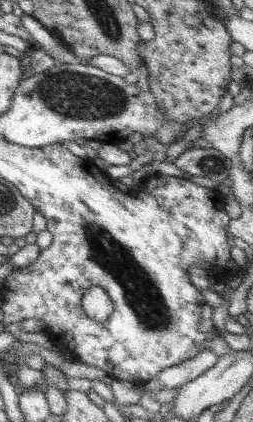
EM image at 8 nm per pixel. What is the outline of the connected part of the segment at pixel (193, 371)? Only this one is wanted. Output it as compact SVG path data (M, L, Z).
M202 349L198 355L182 361L174 367L164 369L160 375L156 375L156 379L160 381L160 385L164 389L174 389L174 387L180 387L180 385L196 379L200 373L210 369L216 363L216 359L218 357L214 353L210 353L208 349Z

